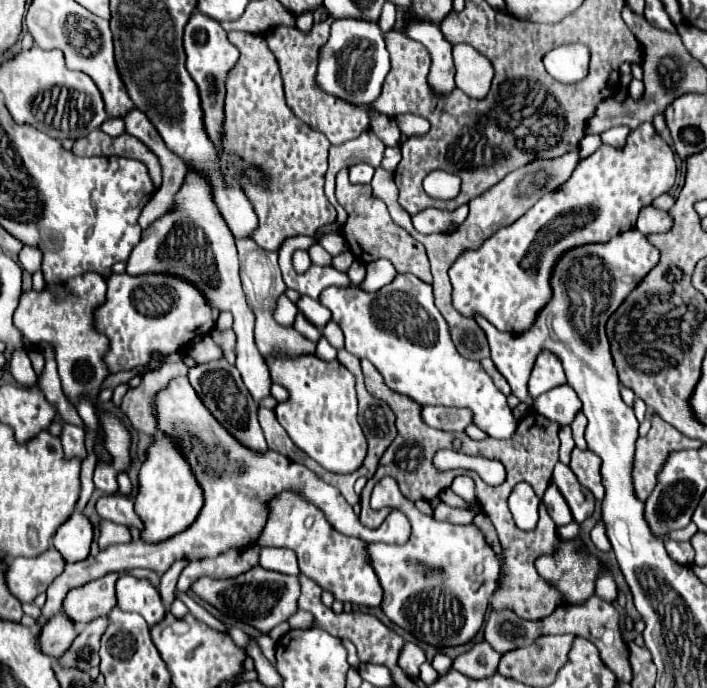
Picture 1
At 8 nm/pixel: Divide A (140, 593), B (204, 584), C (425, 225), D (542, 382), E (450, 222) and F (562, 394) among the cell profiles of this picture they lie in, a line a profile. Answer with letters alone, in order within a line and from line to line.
A
B
C E
D
F

